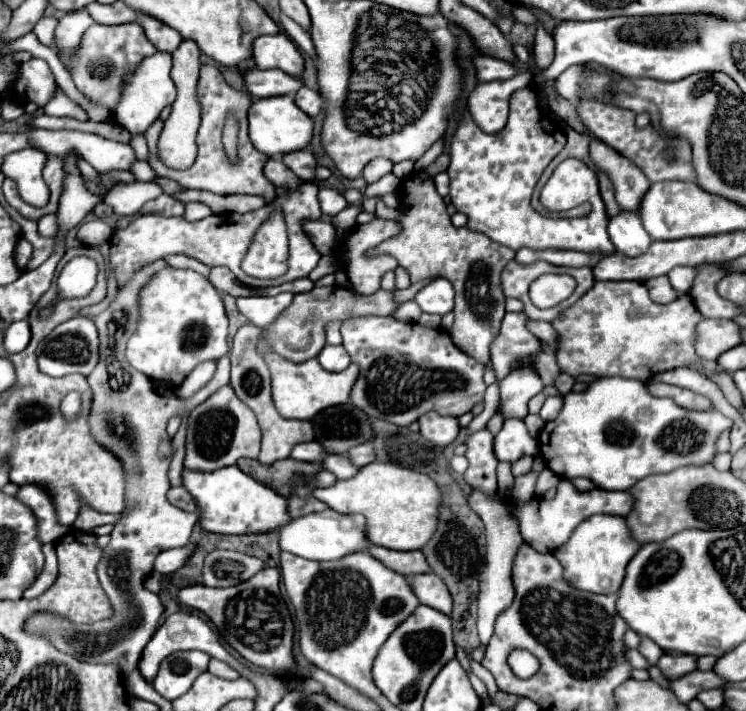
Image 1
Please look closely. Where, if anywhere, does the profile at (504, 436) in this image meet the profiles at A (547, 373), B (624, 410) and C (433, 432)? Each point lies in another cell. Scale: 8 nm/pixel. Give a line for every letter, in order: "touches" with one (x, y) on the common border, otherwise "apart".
A: apart
B: touches (538, 445)
C: apart

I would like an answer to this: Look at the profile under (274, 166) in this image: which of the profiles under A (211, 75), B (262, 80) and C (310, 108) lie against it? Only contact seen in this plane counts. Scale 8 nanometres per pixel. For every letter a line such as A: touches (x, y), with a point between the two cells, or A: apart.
A: touches (265, 176)
B: apart
C: apart

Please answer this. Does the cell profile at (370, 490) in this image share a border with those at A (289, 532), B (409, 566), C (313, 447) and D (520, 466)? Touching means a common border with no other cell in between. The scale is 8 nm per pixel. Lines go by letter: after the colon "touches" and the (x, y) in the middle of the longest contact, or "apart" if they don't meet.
A: touches (355, 513)
B: touches (394, 549)
C: apart
D: apart

